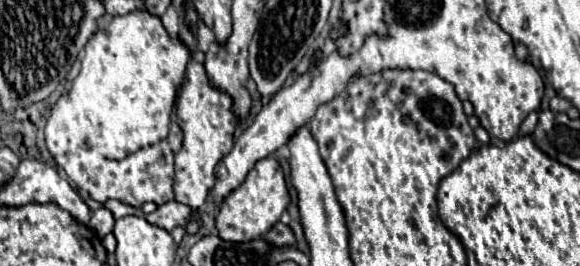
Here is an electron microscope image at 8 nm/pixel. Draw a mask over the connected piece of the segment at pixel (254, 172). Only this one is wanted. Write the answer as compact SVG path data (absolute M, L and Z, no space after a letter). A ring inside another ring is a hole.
M265 157L257 161L257 165L247 173L247 179L223 199L219 207L219 215L215 219L219 237L231 243L247 243L253 239L261 239L279 221L289 201L291 199L289 199L287 183L279 163L273 157Z

